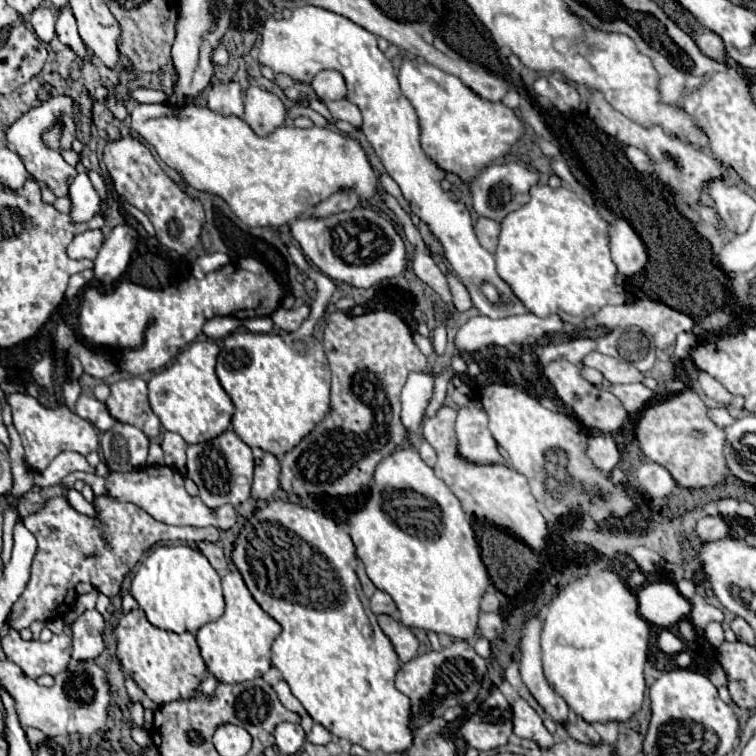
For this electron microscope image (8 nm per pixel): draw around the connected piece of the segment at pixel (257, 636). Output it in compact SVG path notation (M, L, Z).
M238 570L226 572L222 576L222 588L226 612L218 620L202 626L196 634L196 642L200 646L200 656L204 658L208 672L214 674L218 682L242 684L246 680L264 676L270 670L270 646L282 628L258 606Z

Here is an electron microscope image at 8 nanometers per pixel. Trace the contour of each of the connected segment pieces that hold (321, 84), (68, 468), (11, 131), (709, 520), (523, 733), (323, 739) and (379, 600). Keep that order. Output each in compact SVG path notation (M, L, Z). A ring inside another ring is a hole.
M322 70L322 72L312 80L312 88L314 88L316 96L318 96L322 102L340 100L340 98L346 96L344 78L342 78L340 72L336 72L336 70Z
M62 452L60 456L56 456L50 466L42 472L34 474L34 484L40 488L48 488L58 484L66 474L70 472L88 472L88 474L96 474L96 468L92 468L84 456L80 456L78 452Z
M54 96L50 100L46 100L44 104L32 108L30 112L26 112L24 116L20 116L8 130L6 130L6 140L8 140L8 148L14 150L26 170L34 176L36 182L44 182L58 198L60 196L68 196L68 188L72 184L72 180L76 178L76 168L70 166L62 154L58 150L52 150L50 146L46 146L44 142L44 134L50 128L60 128L62 136L60 136L60 148L72 148L72 142L76 138L76 116L74 116L74 104L68 96Z
M706 516L696 524L696 536L700 540L718 540L728 534L728 522L722 516Z
M518 696L512 702L512 724L514 724L516 736L534 740L540 748L550 748L554 744L554 738L544 728L542 718L536 714L536 710L522 696Z
M314 724L314 726L312 726L312 730L310 730L310 734L306 736L306 740L308 740L308 742L312 742L312 744L328 744L328 742L332 740L332 734L330 734L324 726Z
M376 590L374 596L370 598L370 610L374 614L388 614L392 618L398 618L398 608L394 600L386 592L380 592L380 590Z

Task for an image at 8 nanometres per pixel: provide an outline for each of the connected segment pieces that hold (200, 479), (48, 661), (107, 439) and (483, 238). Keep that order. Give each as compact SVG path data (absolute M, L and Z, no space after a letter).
M226 430L220 436L188 446L188 478L192 478L200 490L200 500L208 508L220 508L224 504L242 504L250 496L254 456L248 444L244 444L234 430Z
M10 628L2 638L2 648L8 660L18 664L28 678L38 678L42 674L56 676L56 672L62 672L70 662L72 638L70 632L62 632L56 634L50 642L26 642L20 638L20 632Z
M116 422L102 436L106 466L112 472L130 472L130 470L144 468L148 456L148 444L150 442L142 430L130 424Z
M478 218L478 222L474 224L474 230L476 230L480 244L488 252L494 252L496 250L496 236L500 232L500 224L496 220L490 220L490 218Z

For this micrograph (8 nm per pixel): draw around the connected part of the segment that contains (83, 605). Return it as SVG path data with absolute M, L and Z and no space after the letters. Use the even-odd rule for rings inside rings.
M94 588L93 592L79 595L74 605L74 612L79 616L86 610L94 609L98 598L99 590Z

